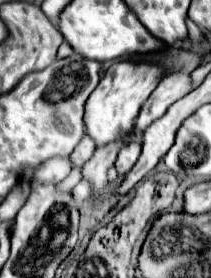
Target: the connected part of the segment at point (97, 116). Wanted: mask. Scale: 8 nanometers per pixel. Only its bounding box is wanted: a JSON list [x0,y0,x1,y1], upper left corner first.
[85,62,161,148]

